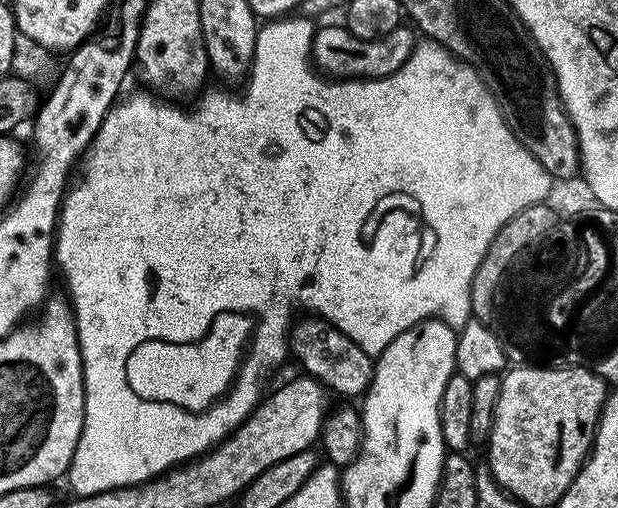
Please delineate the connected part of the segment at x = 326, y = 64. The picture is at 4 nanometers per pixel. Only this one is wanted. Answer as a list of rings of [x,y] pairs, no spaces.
[[[341,23],[330,24],[327,28],[319,27],[315,31],[312,59],[318,71],[330,78],[379,80],[388,74],[396,74],[396,70],[400,70],[404,62],[408,62],[415,43],[416,32],[410,26],[400,26],[392,30],[392,34],[384,34],[384,38],[379,40],[361,40]]]

